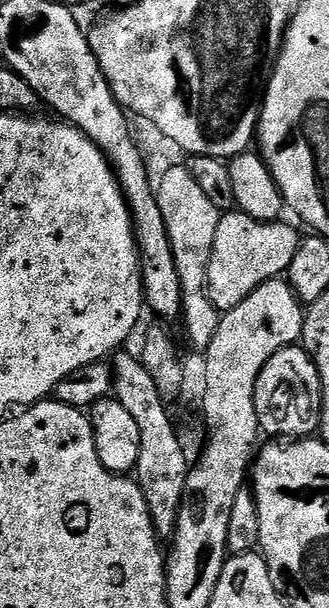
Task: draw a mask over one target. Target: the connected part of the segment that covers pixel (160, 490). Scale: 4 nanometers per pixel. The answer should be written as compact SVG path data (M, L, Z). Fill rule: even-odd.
M127 350L114 353L112 363L114 366L113 395L120 402L120 406L128 409L140 429L140 462L136 469L136 482L142 488L144 498L148 502L150 517L154 529L159 537L170 538L174 535L174 528L178 525L178 511L184 498L186 476L191 465L184 458L184 450L180 446L179 429L174 428L174 420L170 417L168 401L156 390L156 382L152 382L152 374L142 364L137 355Z

